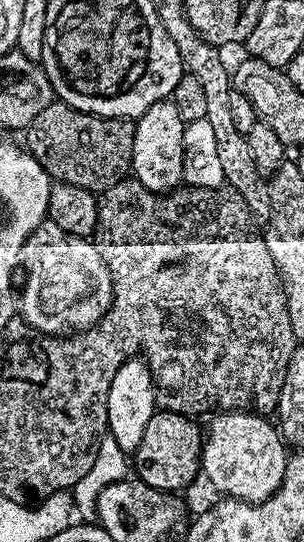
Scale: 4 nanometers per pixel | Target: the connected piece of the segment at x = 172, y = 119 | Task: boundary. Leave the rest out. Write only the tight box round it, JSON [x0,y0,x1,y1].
[130,99,185,194]

